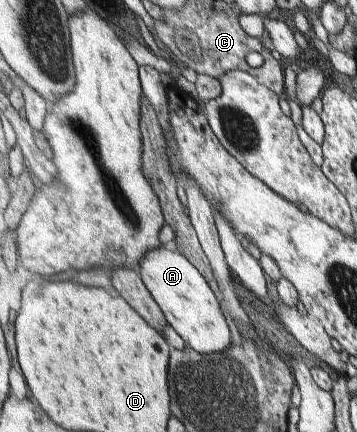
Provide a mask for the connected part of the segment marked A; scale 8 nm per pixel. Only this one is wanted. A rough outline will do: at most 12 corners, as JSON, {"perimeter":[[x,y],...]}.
{"perimeter":[[172,246],[138,272],[166,321],[198,353],[232,345],[222,303]]}

